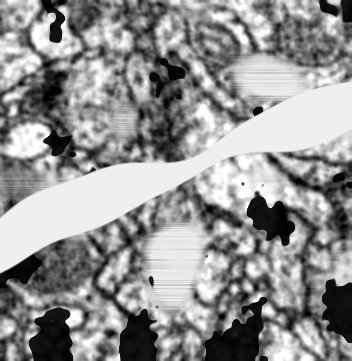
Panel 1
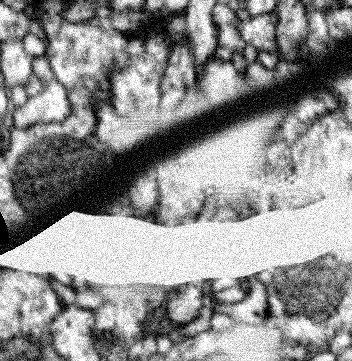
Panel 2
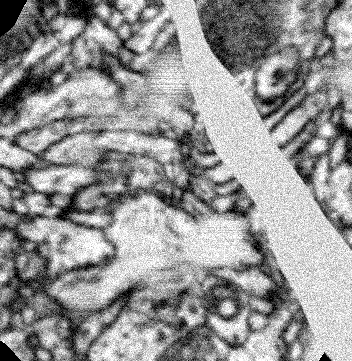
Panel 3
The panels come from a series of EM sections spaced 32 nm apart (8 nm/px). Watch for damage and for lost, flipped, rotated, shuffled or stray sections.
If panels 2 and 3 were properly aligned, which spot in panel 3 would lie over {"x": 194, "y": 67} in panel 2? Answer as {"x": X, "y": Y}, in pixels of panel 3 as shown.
{"x": 26, "y": 152}

